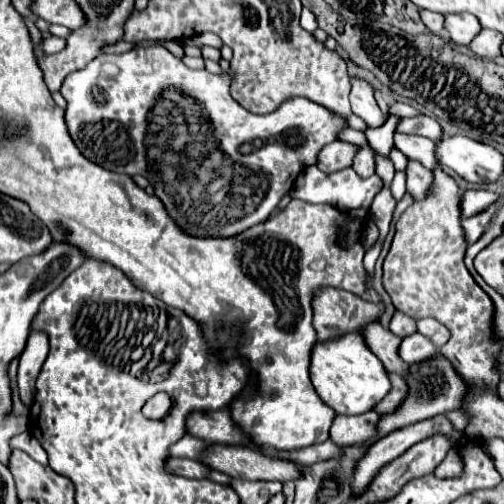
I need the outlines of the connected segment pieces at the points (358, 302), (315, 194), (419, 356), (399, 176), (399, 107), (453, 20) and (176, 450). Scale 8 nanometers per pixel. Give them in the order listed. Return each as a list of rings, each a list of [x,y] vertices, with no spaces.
[[[320,287],[312,295],[312,325],[320,341],[344,335],[350,331],[360,331],[362,325],[378,321],[382,313],[382,303],[366,303],[358,295],[336,287]]]
[[[310,167],[298,175],[298,181],[294,181],[290,197],[298,197],[308,203],[328,203],[340,211],[350,211],[350,209],[358,209],[358,207],[370,207],[374,195],[380,189],[382,189],[382,179],[378,175],[362,179],[356,175],[356,171],[352,167],[346,167],[336,173],[324,173],[318,167]]]
[[[412,333],[402,339],[402,343],[398,347],[398,355],[406,363],[418,363],[418,361],[424,361],[426,357],[434,357],[436,347],[430,343],[428,337],[424,337],[420,333]]]
[[[396,173],[390,189],[392,189],[392,197],[396,201],[400,201],[404,197],[404,193],[406,193],[406,175],[404,173]]]
[[[395,102],[389,106],[389,115],[392,114],[400,117],[414,117],[420,115],[420,112],[408,104]]]
[[[450,13],[444,15],[444,29],[448,31],[450,41],[456,45],[468,45],[474,39],[474,33],[482,29],[482,25],[470,13]]]
[[[186,435],[184,439],[176,441],[172,447],[170,447],[170,457],[192,457],[192,459],[198,459],[198,453],[202,453],[202,449],[206,449],[206,443],[204,441],[198,441],[190,435]]]

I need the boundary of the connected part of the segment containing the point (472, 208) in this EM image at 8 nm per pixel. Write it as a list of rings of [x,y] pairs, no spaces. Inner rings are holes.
[[[466,191],[462,197],[462,217],[472,217],[472,215],[484,211],[496,199],[498,199],[498,195],[490,193],[490,191]]]

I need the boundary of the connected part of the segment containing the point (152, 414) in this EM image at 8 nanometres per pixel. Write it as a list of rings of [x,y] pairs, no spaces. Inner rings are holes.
[[[158,393],[144,405],[144,415],[148,419],[162,419],[170,411],[170,407],[172,407],[170,397],[166,393]]]

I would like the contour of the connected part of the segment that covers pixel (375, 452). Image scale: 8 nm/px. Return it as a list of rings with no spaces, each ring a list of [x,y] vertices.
[[[444,415],[434,417],[432,421],[422,421],[422,423],[414,423],[410,427],[402,427],[390,435],[386,435],[384,439],[376,441],[376,445],[372,445],[368,449],[368,453],[358,461],[356,473],[354,473],[354,495],[362,493],[368,485],[368,481],[390,461],[394,461],[396,457],[400,457],[406,449],[410,449],[414,443],[434,435],[434,433],[444,433],[450,435],[454,441],[462,439],[464,433],[458,433],[452,429],[450,421],[446,421]]]

